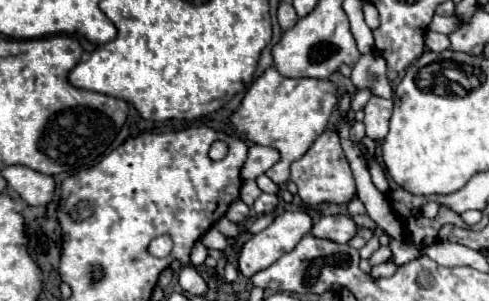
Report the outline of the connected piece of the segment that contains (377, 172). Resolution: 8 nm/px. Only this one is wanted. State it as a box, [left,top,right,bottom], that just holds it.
[369,158,389,194]

